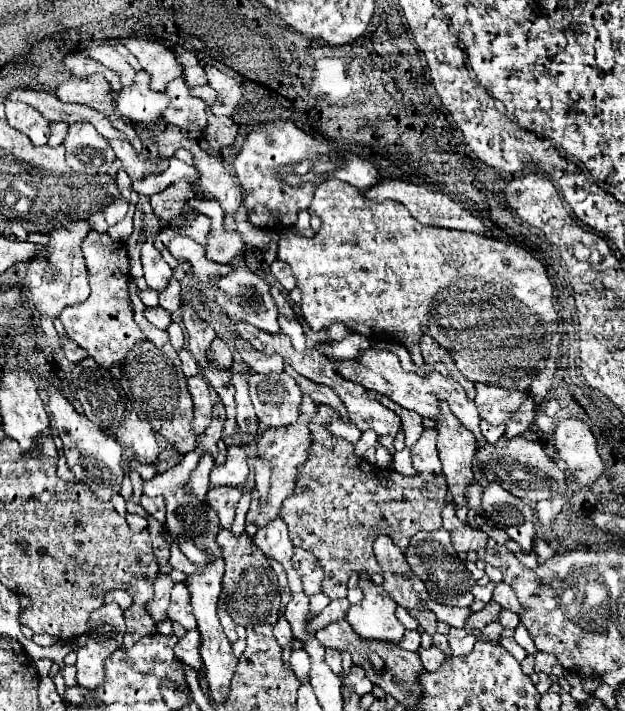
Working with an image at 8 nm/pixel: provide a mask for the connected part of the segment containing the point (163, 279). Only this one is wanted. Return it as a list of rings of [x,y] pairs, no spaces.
[[[145,234],[145,240],[141,244],[141,264],[143,264],[143,278],[149,284],[149,288],[163,290],[167,286],[167,280],[173,276],[173,270],[163,260],[161,252],[155,248],[157,234]]]

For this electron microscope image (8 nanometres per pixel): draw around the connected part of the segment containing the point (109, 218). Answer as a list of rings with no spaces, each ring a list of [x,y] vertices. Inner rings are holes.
[[[117,198],[111,206],[107,206],[104,210],[107,224],[113,226],[117,223],[117,220],[123,220],[125,214],[127,214],[127,208],[129,208],[129,204],[123,198]]]

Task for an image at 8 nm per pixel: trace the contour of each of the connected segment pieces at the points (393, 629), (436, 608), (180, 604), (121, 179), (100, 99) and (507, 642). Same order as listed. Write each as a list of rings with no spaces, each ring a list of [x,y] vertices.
[[[359,580],[359,588],[363,590],[363,600],[359,604],[351,604],[347,612],[347,622],[355,634],[365,640],[397,644],[405,632],[403,624],[395,618],[397,604],[381,586],[375,586],[373,582]]]
[[[427,602],[427,606],[431,612],[435,612],[437,620],[443,620],[455,628],[463,628],[465,622],[471,618],[471,608],[467,608],[467,610],[465,608],[449,608],[439,602]]]
[[[181,582],[181,584],[175,584],[175,588],[173,588],[173,592],[171,592],[171,604],[169,604],[167,616],[169,616],[173,622],[179,622],[185,630],[197,628],[195,616],[193,616],[193,612],[191,612],[189,592],[187,592],[187,586],[185,586],[183,582]]]
[[[121,168],[121,170],[117,172],[117,176],[115,176],[115,182],[117,182],[117,187],[123,198],[130,202],[131,178],[129,178],[129,174],[125,172],[125,168]]]
[[[91,74],[87,78],[71,76],[69,80],[61,82],[55,90],[55,96],[63,102],[79,102],[87,104],[111,120],[121,118],[115,108],[115,94],[111,90],[111,84],[101,74]]]
[[[501,638],[499,644],[501,644],[509,654],[513,654],[515,660],[519,660],[519,662],[523,662],[523,658],[527,656],[527,652],[525,652],[517,642],[515,642],[515,638]]]

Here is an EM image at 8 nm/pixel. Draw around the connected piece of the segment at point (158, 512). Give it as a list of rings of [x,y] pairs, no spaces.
[[[141,496],[141,506],[145,508],[147,514],[155,516],[159,522],[165,522],[165,500],[163,500],[163,498]]]

